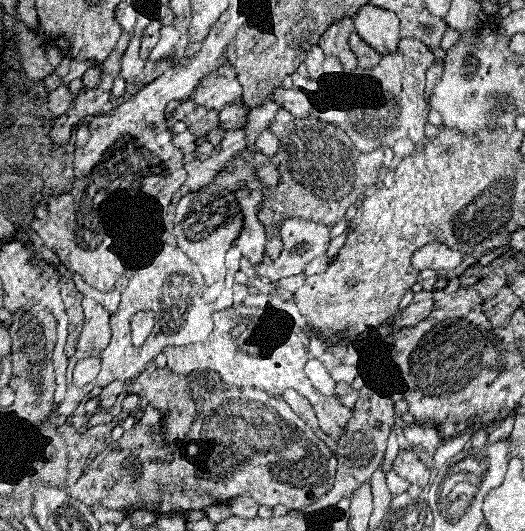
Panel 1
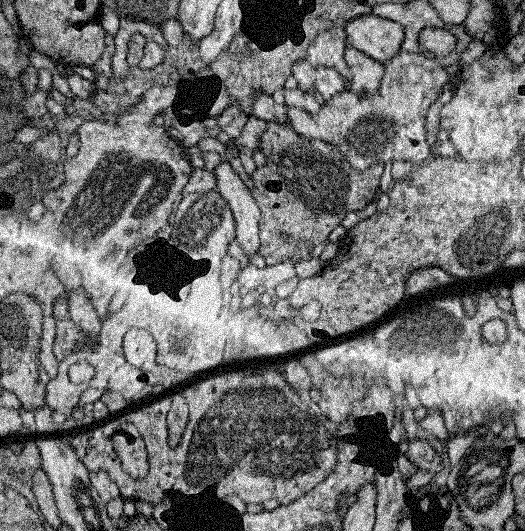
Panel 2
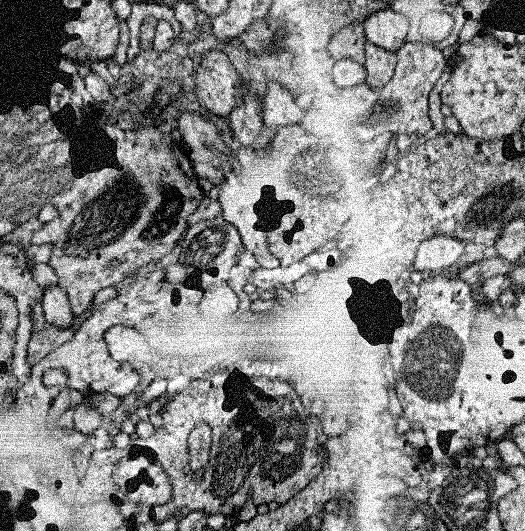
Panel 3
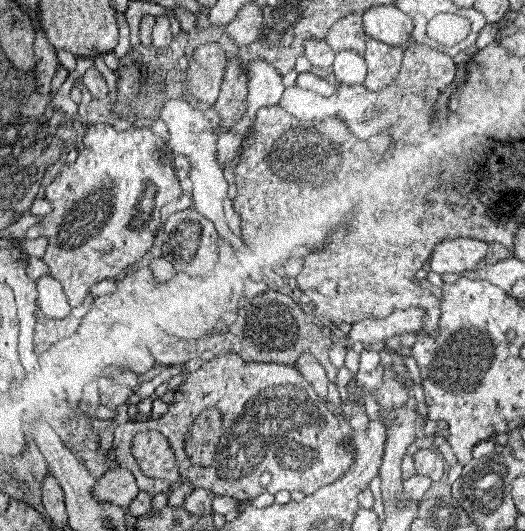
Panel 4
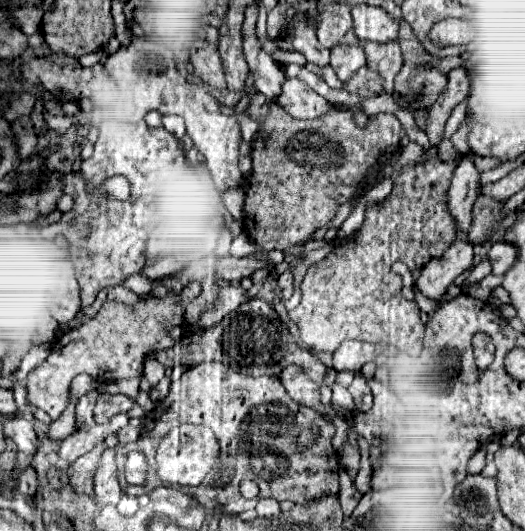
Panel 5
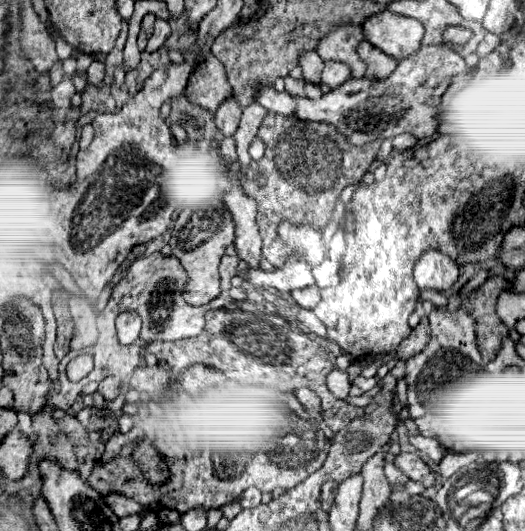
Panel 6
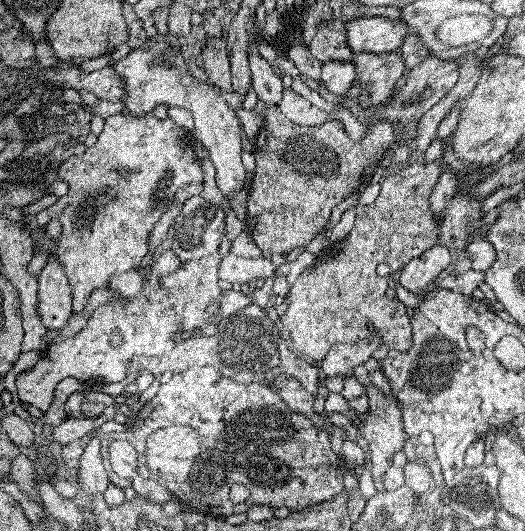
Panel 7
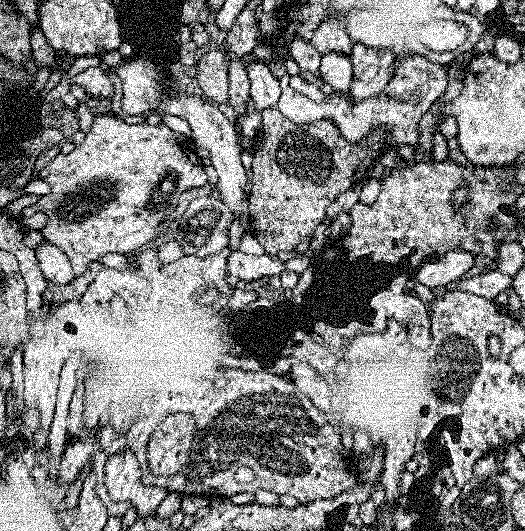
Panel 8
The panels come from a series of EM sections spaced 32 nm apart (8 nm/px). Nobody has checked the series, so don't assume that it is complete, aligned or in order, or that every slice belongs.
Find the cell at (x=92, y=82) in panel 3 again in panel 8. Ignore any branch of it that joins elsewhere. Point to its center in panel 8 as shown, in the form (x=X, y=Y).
(x=96, y=80)

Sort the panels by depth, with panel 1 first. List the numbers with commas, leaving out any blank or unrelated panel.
1, 6, 2, 3, 4, 8, 7, 5

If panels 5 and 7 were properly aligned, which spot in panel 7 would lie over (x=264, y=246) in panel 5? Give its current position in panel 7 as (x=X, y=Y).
(x=263, y=248)

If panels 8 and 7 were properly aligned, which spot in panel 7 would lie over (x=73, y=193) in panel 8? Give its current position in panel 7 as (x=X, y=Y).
(x=86, y=194)

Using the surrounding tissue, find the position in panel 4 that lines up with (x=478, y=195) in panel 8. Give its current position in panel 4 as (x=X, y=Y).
(x=495, y=174)

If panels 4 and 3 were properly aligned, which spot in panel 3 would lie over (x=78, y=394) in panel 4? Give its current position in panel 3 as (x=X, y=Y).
(x=55, y=423)

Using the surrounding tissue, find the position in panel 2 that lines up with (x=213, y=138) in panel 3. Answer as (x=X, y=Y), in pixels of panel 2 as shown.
(x=204, y=129)

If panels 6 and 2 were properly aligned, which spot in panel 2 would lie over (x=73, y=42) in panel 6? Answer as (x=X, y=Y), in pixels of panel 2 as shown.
(x=47, y=51)

